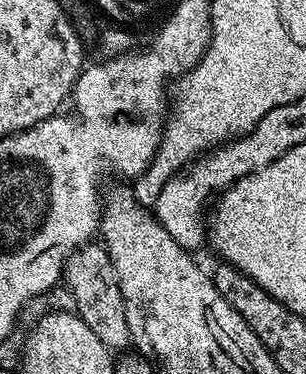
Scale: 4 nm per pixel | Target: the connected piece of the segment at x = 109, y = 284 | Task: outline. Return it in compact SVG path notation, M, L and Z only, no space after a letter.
M90 242L78 248L65 262L63 284L64 287L69 287L69 292L73 295L72 307L77 316L87 322L87 330L96 334L99 342L103 342L111 350L130 347L123 294L119 290L119 278L104 243Z

